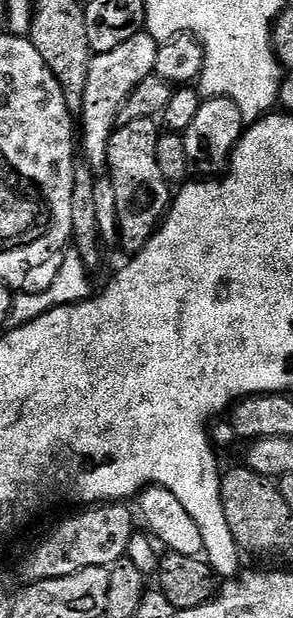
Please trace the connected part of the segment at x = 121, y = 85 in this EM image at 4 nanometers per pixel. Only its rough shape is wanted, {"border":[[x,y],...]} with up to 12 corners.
{"border":[[152,35],[92,58],[81,112],[81,153],[108,166],[119,111],[155,74]]}

